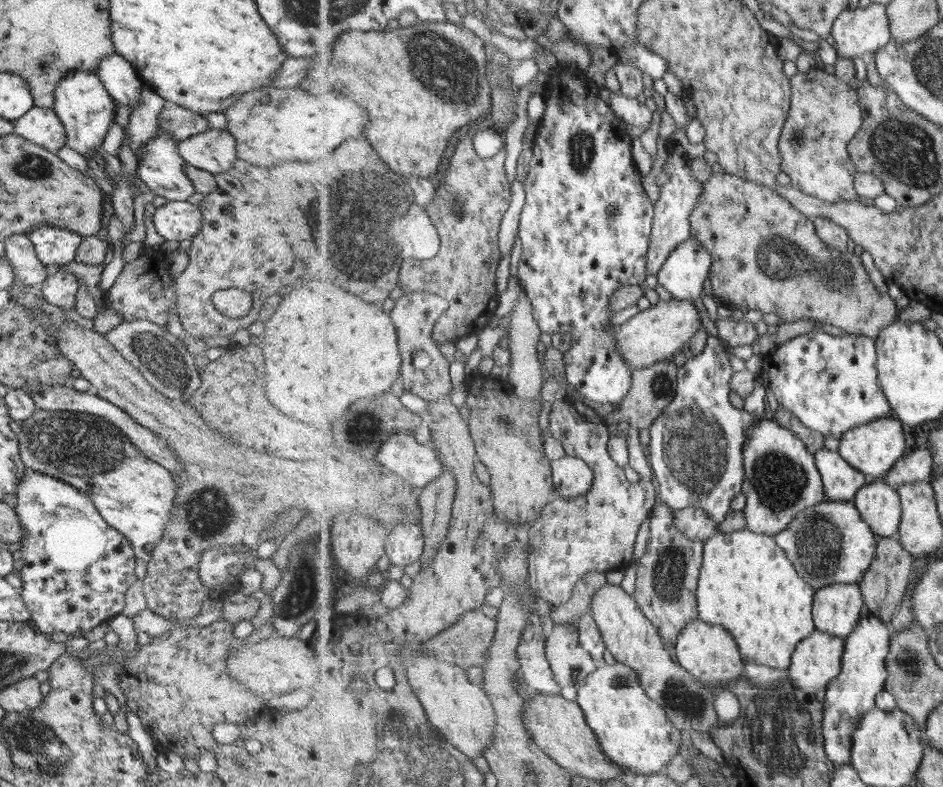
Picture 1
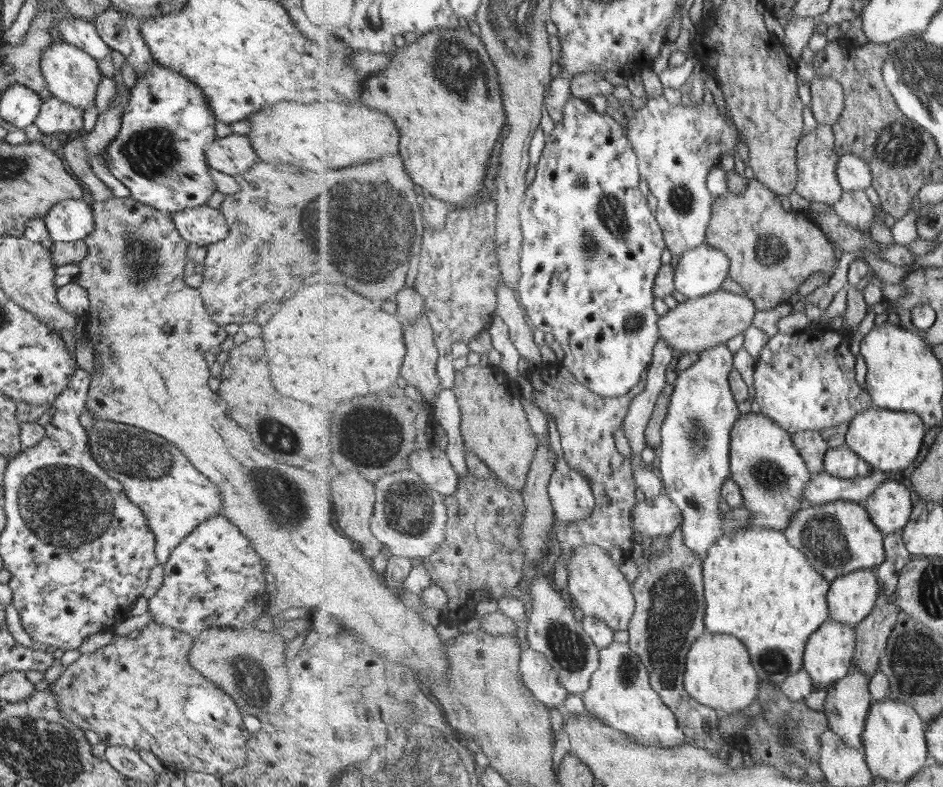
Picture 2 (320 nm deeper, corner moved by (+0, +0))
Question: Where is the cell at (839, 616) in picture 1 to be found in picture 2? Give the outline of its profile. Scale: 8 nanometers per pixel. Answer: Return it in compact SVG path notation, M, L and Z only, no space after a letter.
M877 568L857 570L831 582L829 620L858 625L873 612L880 589Z

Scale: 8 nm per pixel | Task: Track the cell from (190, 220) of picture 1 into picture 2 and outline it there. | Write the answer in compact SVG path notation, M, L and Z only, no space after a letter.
M207 205L177 210L169 216L179 236L195 246L207 246L228 235L225 217Z

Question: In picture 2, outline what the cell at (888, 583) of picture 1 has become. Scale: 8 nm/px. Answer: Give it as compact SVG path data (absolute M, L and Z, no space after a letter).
M882 588L873 612L856 625L858 640L853 665L871 678L880 673L881 657L886 653L900 611L901 608Z

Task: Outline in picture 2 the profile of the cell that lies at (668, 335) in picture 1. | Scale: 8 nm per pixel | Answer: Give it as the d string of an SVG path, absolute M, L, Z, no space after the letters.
M717 290L697 299L687 299L659 318L659 340L667 340L678 354L698 353L702 350L726 344L729 340L745 333L751 327L758 309L747 295Z

